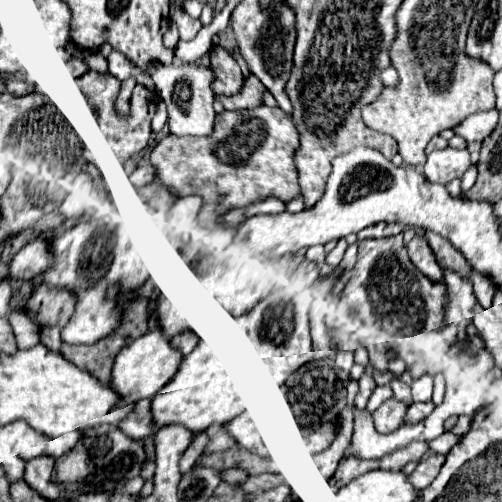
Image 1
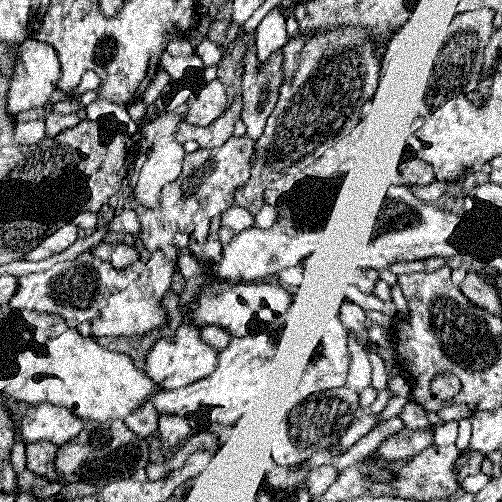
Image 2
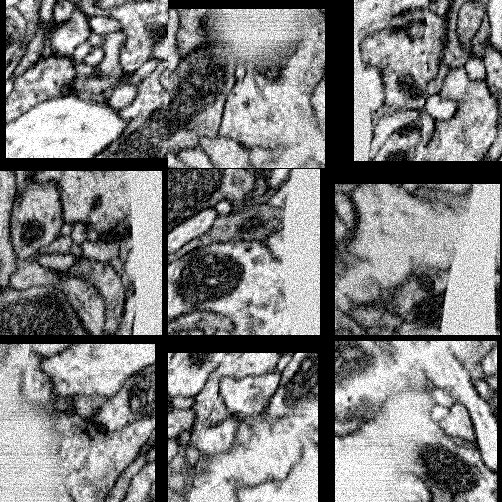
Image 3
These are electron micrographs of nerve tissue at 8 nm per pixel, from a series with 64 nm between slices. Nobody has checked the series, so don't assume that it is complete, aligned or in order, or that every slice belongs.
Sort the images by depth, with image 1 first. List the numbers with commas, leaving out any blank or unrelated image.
1, 2, 3

